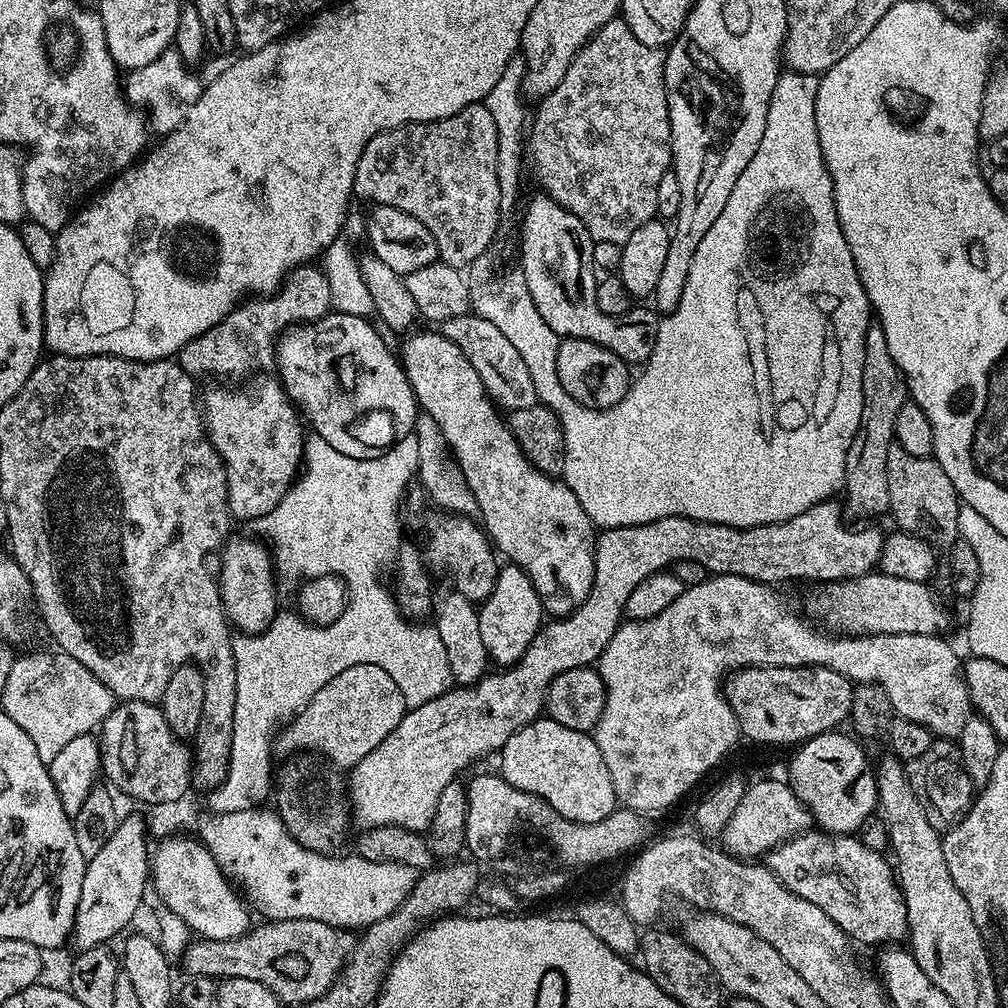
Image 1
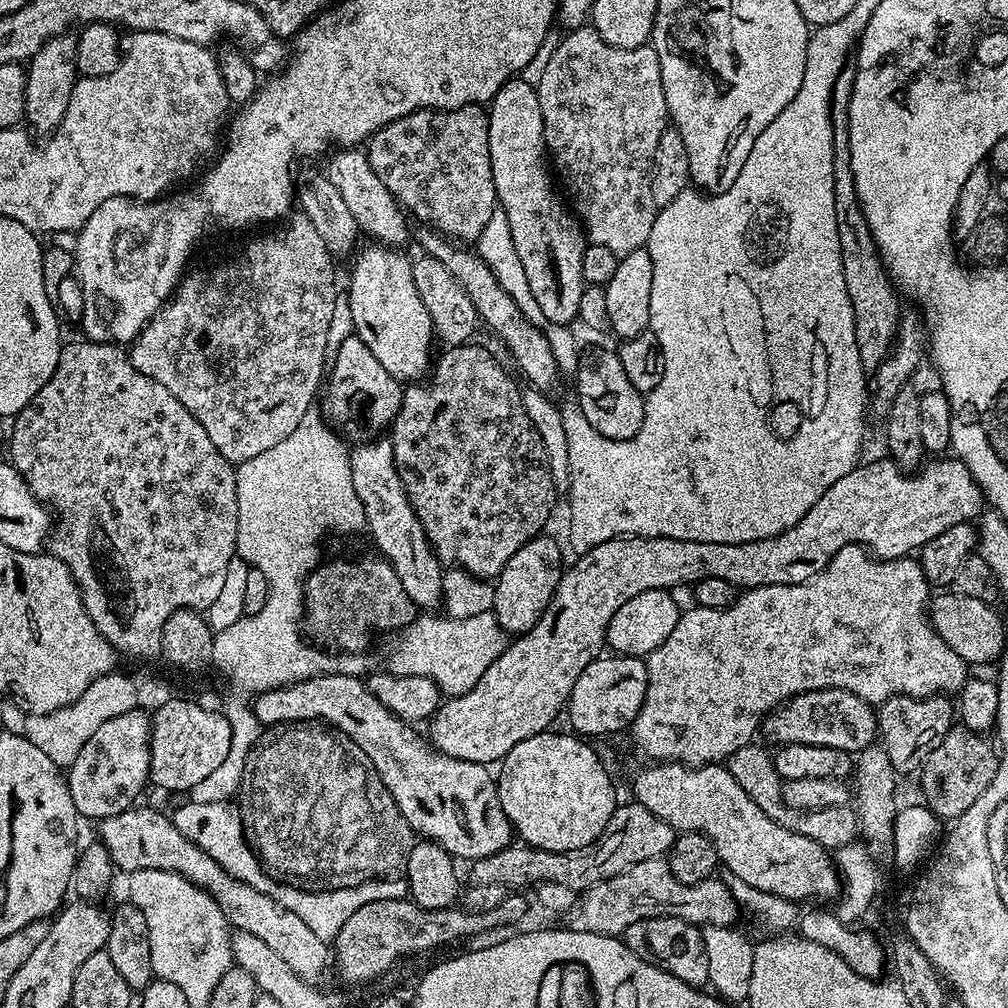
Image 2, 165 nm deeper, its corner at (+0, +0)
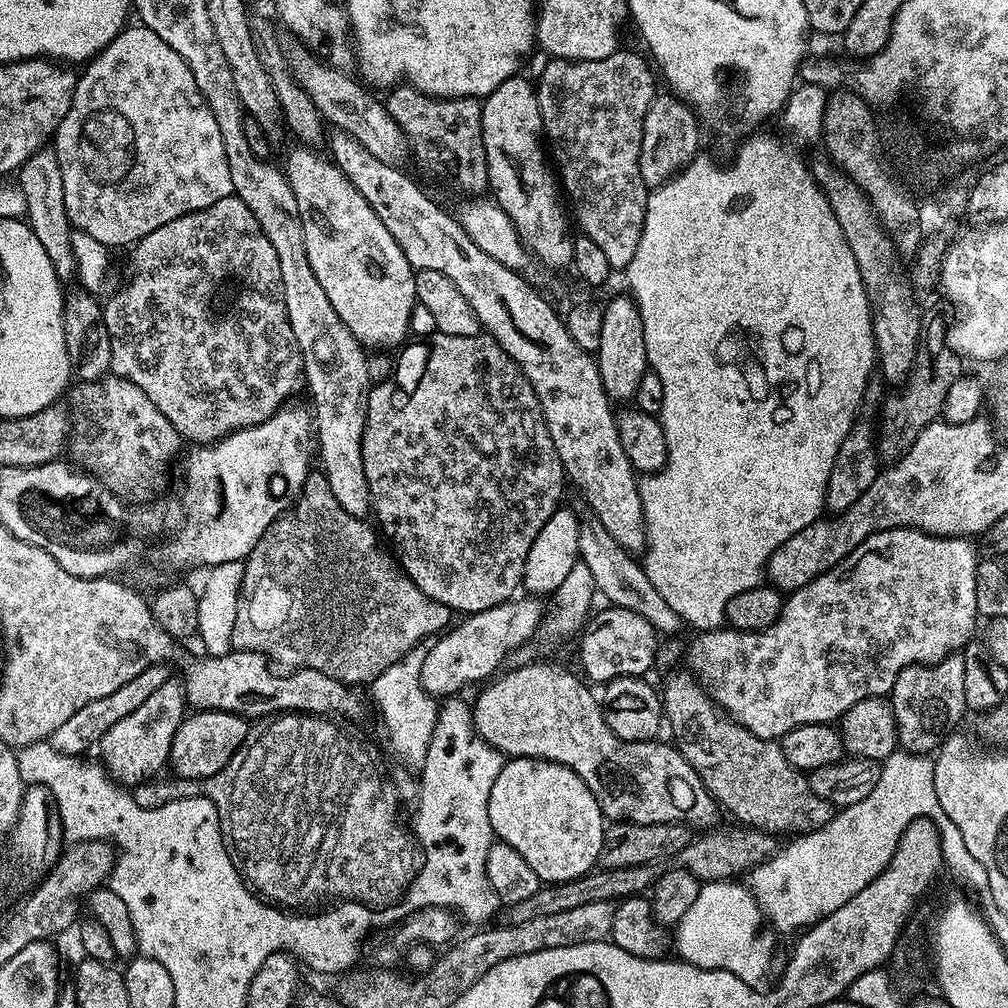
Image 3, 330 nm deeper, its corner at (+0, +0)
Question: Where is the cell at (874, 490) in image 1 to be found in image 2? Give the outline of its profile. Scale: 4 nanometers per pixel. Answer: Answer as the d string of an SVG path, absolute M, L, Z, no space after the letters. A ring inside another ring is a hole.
M844 66L832 91L834 218L838 218L838 246L842 250L842 274L846 274L846 294L850 294L850 306L854 310L854 338L858 342L858 358L862 358L865 373L872 374L892 349L902 308L896 301L898 292L894 287L893 277L888 275L888 269L880 259L880 252L876 249L854 190L848 149L848 107L855 77L855 67Z

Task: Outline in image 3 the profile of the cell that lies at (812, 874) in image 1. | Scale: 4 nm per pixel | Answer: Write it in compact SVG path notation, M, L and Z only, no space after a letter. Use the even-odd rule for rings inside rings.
M524 664L505 676L497 675L481 687L485 688L477 694L476 701L471 701L472 727L476 734L506 758L529 756L532 760L558 762L574 770L590 794L594 794L602 814L609 821L629 824L687 824L693 830L711 829L719 821L716 819L722 816L721 809L683 754L668 742L660 744L656 740L618 738L614 730L606 726L597 693L592 693L587 688L589 685L573 672L567 672L556 664Z

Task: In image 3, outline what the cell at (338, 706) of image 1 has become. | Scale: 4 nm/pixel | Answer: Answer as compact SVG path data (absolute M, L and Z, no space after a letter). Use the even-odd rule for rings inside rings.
M524 594L490 610L465 615L461 619L464 620L461 624L453 623L433 643L432 649L426 655L426 662L421 670L420 686L432 697L447 698L463 693L462 690L467 684L474 684L478 680L484 682L493 677L498 670L496 667L515 648L522 647L535 632L538 632L546 616L546 608L544 612L540 604L543 603L537 597Z

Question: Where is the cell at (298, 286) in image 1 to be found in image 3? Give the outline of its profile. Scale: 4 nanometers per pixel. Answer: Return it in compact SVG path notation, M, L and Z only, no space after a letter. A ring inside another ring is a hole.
M235 194L222 198L222 202L214 202L201 212L191 212L174 222L166 222L166 226L158 226L154 234L146 234L146 238L136 241L132 252L132 273L128 276L128 285L121 292L116 292L107 301L103 301L106 334L110 334L110 358L112 359L111 375L120 376L130 381L178 430L185 441L193 440L196 446L212 444L216 440L229 436L250 426L258 426L271 418L279 408L293 399L296 391L301 391L304 384L304 359L298 350L298 342L294 338L294 330L290 330L290 318L286 314L286 302L282 286L282 270L278 268L278 254L274 254L274 246L270 246L270 238L262 232L258 218L250 214L250 206L242 202Z

